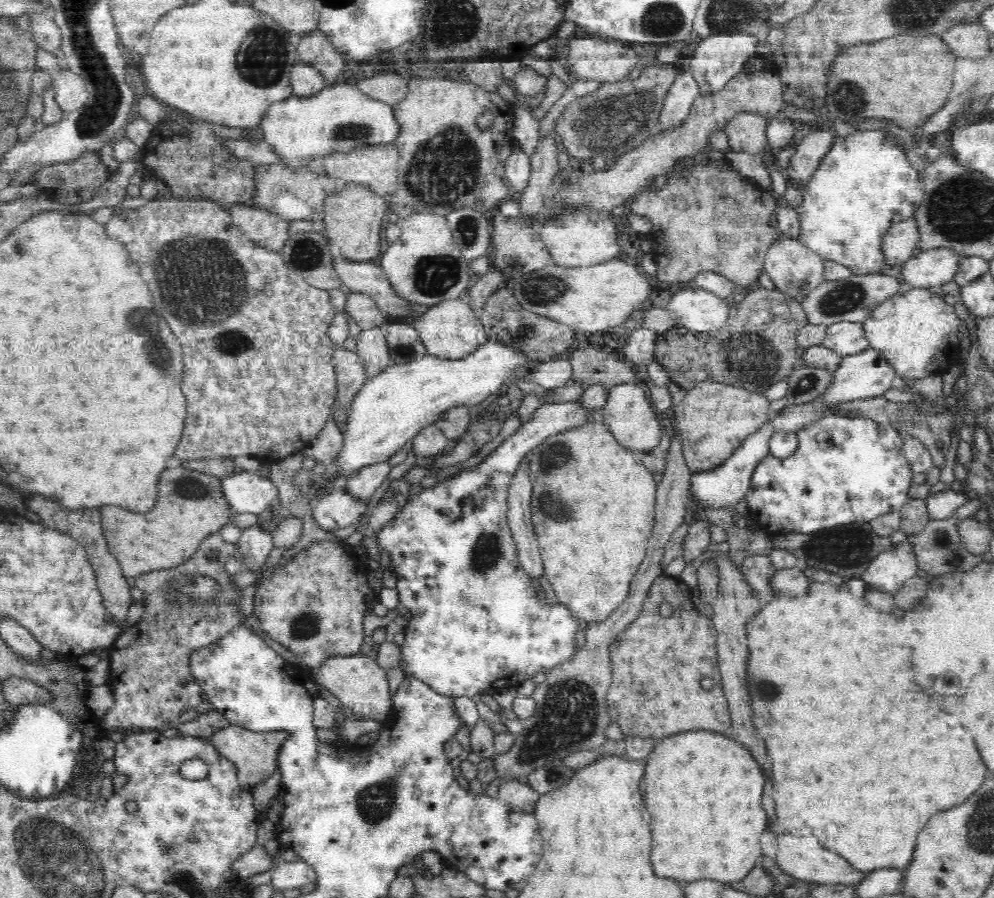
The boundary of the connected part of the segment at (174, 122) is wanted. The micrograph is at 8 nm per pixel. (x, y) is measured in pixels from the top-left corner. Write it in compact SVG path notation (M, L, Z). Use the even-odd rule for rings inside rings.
M181 111L168 114L168 120L159 124L141 150L139 159L151 176L169 187L169 194L191 199L210 199L221 205L249 204L255 194L254 163L229 153L220 140L259 139L259 132L230 129L193 119Z

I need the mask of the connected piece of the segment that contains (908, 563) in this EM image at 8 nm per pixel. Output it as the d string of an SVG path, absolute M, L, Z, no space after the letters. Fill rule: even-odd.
M907 540L878 554L860 577L874 589L895 593L917 570L917 556Z

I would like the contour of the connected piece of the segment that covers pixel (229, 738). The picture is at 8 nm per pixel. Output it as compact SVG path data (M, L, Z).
M228 725L221 728L208 741L216 748L220 755L226 757L236 767L238 784L244 791L252 791L257 784L262 784L272 776L278 766L278 754L283 745L289 741L288 731L252 732L240 725Z

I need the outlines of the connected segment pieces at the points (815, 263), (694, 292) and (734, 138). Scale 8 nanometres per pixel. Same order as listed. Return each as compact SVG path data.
M780 235L766 251L764 272L780 292L800 299L825 281L823 277L824 261L825 259L806 247L799 238L794 239Z
M685 288L674 293L667 309L675 326L696 332L719 329L729 317L731 299L720 298L701 288Z
M740 112L734 117L724 130L734 152L773 154L766 135L770 120L752 112Z

